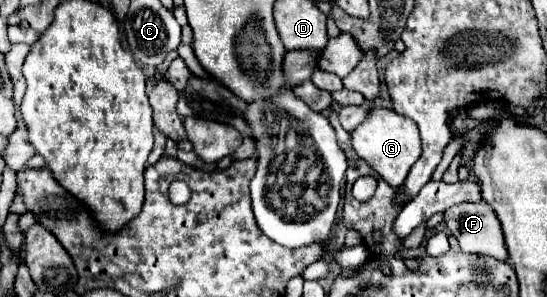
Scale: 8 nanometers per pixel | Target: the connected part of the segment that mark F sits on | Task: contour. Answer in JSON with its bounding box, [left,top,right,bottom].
[445,201,509,261]

